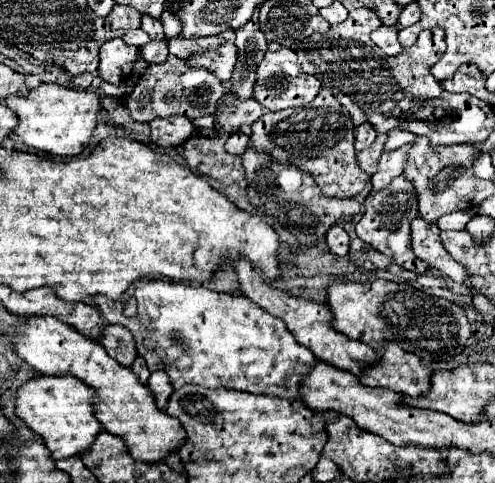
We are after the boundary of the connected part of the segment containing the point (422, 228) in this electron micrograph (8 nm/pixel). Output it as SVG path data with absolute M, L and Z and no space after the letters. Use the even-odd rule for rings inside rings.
M420 217L412 221L412 247L418 259L426 261L430 267L440 269L450 279L466 285L466 271L458 267L458 263L444 251L440 243L440 229L436 223L428 223Z

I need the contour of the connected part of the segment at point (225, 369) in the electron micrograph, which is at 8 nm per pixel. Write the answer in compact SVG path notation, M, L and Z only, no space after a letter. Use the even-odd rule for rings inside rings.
M140 279L132 283L126 291L126 299L136 297L138 313L134 317L124 317L124 297L110 299L106 295L92 295L96 307L110 325L126 327L134 341L138 355L146 361L150 371L164 371L170 377L174 389L180 389L186 383L202 387L228 387L248 393L266 393L276 397L298 397L298 385L304 375L314 367L316 357L306 347L298 345L294 335L286 329L282 319L272 317L256 303L244 295L218 293L204 287L192 287L184 283L172 283L164 279Z

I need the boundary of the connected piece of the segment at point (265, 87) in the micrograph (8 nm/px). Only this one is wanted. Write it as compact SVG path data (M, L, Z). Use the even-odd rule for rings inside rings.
M268 43L264 59L256 67L254 99L260 105L264 105L268 111L282 111L288 107L306 107L318 91L320 91L320 81L302 71L296 53L290 47L280 47L278 43Z

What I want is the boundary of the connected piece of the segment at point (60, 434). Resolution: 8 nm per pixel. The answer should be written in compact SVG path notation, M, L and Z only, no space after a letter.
M54 375L54 377L36 377L26 381L16 391L16 415L44 439L44 445L50 449L52 459L66 459L86 451L94 435L102 431L100 421L94 417L92 409L94 391L72 375Z

